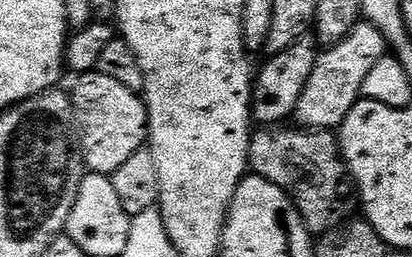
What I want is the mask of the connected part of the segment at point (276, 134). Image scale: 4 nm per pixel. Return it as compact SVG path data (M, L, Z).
M261 128L250 137L249 170L256 177L275 184L275 188L279 188L293 201L293 207L299 212L310 235L323 235L328 230L334 230L342 222L354 217L355 194L351 189L351 179L347 173L345 158L341 154L338 135L332 130L285 129L289 128Z

